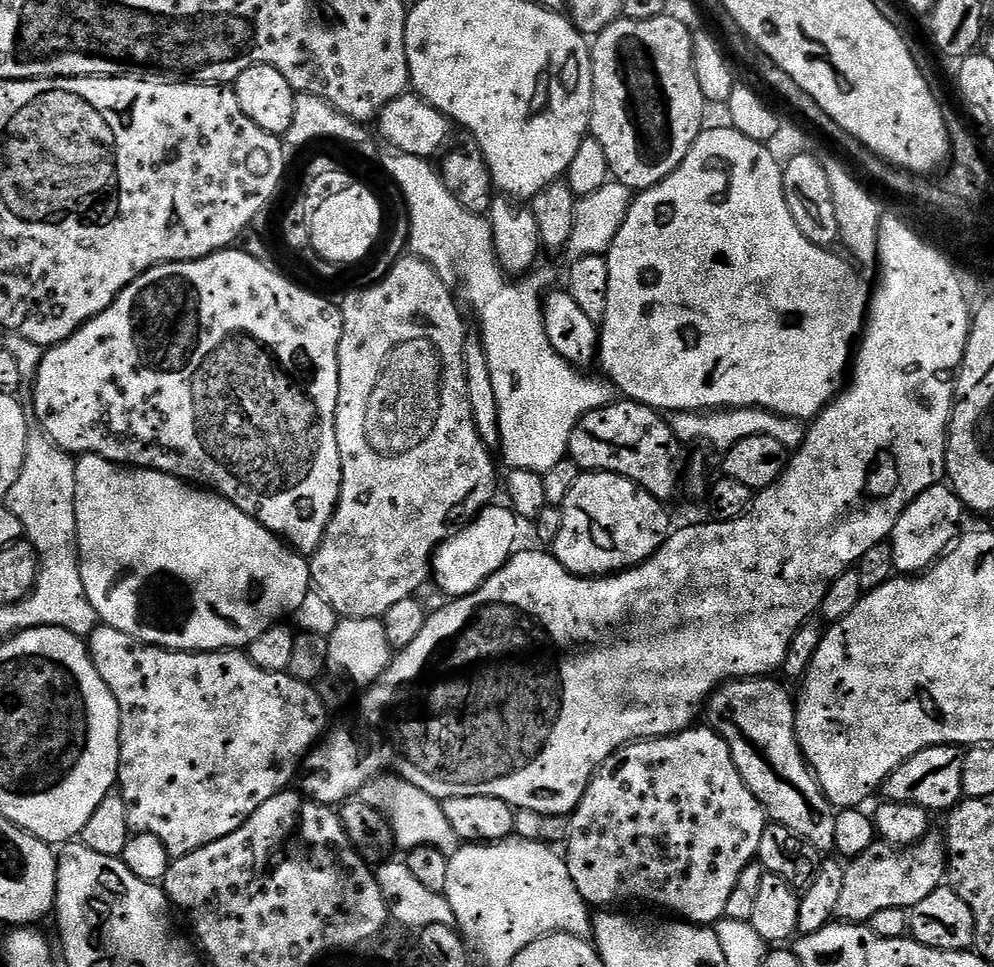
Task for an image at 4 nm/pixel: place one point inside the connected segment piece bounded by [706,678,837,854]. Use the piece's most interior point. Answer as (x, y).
(756, 717)

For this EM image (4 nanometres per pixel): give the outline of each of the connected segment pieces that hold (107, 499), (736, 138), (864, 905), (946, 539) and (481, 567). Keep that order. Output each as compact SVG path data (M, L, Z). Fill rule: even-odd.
M84 454L76 460L76 546L80 549L82 586L86 586L86 598L90 598L90 606L94 606L97 617L114 630L122 630L122 634L130 634L133 638L141 640L144 644L154 644L157 648L172 648L176 652L223 652L225 650L247 649L248 644L254 642L254 638L258 638L258 634L265 632L271 624L291 617L298 610L298 606L302 606L306 594L313 591L314 588L311 563L309 563L301 553L297 552L295 548L289 546L285 541L281 540L280 537L275 536L270 530L266 530L266 526L262 526L257 520L250 518L250 514L246 514L242 510L235 508L226 497L218 496L215 492L205 490L200 486L193 486L165 472L156 472L153 468L121 466L115 464L113 460L107 460L101 456Z
M723 126L724 128L705 127L700 136L694 142L694 146L682 158L682 162L662 182L658 182L654 187L647 188L644 192L639 193L633 199L630 210L622 222L622 226L616 231L614 242L610 245L606 253L608 269L610 270L610 282L606 290L606 314L604 322L600 328L600 347L598 349L598 364L604 367L603 375L607 377L613 385L616 384L621 388L623 395L629 400L637 400L640 404L645 404L651 408L661 410L663 413L672 411L694 411L696 409L716 409L716 408L738 408L738 407L756 407L764 408L768 412L775 412L780 416L786 416L797 422L808 422L820 415L820 412L827 404L831 404L837 395L838 389L845 383L846 373L850 368L850 361L854 356L854 345L861 339L868 315L868 306L870 303L870 292L860 281L861 273L847 259L843 260L840 256L835 256L835 251L827 248L820 248L802 230L798 230L798 222L794 222L794 214L790 214L790 206L786 206L786 194L784 193L784 169L781 161L776 161L776 156L771 152L767 143L759 140L746 138L737 128Z
M930 830L911 848L898 848L883 842L871 844L861 856L845 867L842 894L835 919L849 924L864 924L878 910L911 910L946 880L948 849L939 831Z
M941 482L922 490L898 518L890 537L894 566L900 574L919 574L932 567L951 549L961 535L960 519L966 515L963 502L947 483Z
M492 504L489 508L482 509L472 521L469 519L463 526L457 527L436 549L430 576L434 584L436 580L437 586L445 592L445 597L465 596L478 590L478 586L482 586L482 582L493 576L517 551L516 539L520 536L522 524L511 507L503 507Z

